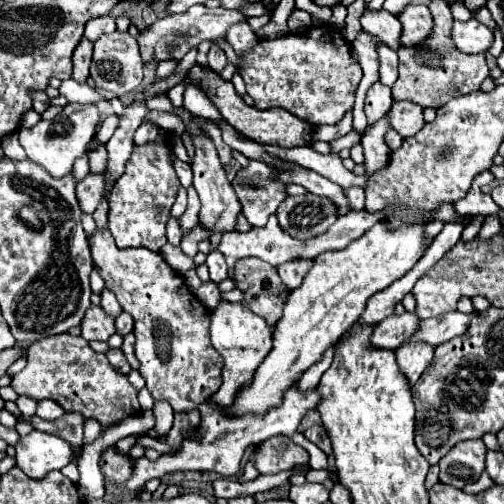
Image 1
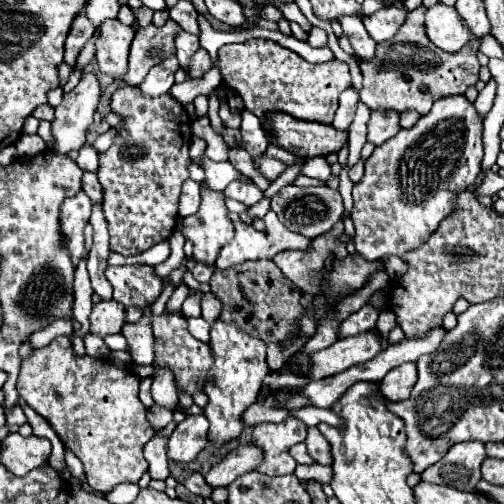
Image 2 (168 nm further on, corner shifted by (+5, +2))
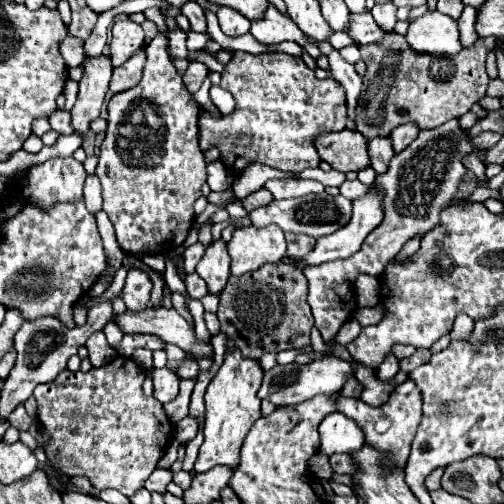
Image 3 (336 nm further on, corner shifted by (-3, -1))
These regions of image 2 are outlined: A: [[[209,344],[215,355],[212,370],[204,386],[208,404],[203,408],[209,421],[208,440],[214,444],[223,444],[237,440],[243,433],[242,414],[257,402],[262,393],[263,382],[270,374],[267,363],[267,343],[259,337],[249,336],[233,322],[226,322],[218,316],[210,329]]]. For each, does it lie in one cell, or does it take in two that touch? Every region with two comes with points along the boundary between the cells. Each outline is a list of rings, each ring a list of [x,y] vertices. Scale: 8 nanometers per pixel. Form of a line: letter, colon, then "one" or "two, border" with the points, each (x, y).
A: one

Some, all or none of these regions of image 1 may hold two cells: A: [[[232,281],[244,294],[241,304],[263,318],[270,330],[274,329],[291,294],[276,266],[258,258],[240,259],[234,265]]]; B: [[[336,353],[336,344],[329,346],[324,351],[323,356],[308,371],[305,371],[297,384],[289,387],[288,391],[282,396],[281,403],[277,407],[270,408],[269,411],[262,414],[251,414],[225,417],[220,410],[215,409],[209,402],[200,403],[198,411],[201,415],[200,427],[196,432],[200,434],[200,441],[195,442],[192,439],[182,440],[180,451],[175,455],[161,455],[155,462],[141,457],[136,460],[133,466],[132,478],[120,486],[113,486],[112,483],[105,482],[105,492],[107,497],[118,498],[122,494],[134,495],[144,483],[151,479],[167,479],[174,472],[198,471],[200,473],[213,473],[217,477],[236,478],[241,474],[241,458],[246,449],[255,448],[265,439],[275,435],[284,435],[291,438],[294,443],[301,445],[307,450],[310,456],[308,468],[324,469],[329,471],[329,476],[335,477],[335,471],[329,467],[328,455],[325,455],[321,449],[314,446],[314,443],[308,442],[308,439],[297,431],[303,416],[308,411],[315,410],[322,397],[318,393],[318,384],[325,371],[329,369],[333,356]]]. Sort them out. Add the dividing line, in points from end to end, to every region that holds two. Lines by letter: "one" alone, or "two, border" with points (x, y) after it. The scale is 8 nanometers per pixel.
A: one
B: two, border (296, 384), (301, 390), (317, 388)

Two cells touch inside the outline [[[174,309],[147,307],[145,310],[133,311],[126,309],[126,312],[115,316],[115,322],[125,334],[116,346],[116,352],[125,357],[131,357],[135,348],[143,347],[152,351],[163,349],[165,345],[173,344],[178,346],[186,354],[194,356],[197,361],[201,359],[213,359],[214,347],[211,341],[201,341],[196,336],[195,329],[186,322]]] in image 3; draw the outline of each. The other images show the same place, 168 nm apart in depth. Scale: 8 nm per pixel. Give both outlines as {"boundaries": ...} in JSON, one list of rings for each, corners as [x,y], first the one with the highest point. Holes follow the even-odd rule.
{"boundaries":[[[[147,307],[145,310],[126,312],[115,316],[115,322],[125,335],[148,334],[158,336],[165,345],[178,346],[197,361],[213,359],[211,341],[201,341],[195,329],[174,309]]],[[[148,334],[124,335],[116,346],[116,352],[125,357],[131,357],[135,348],[143,347],[152,351],[163,349],[165,343],[158,336]]]]}

